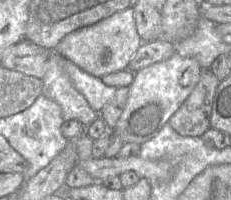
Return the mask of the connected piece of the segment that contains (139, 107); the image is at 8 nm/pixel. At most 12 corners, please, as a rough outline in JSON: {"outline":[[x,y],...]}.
{"outline":[[178,53],[134,74],[113,131],[153,138],[198,83],[202,68]]}

